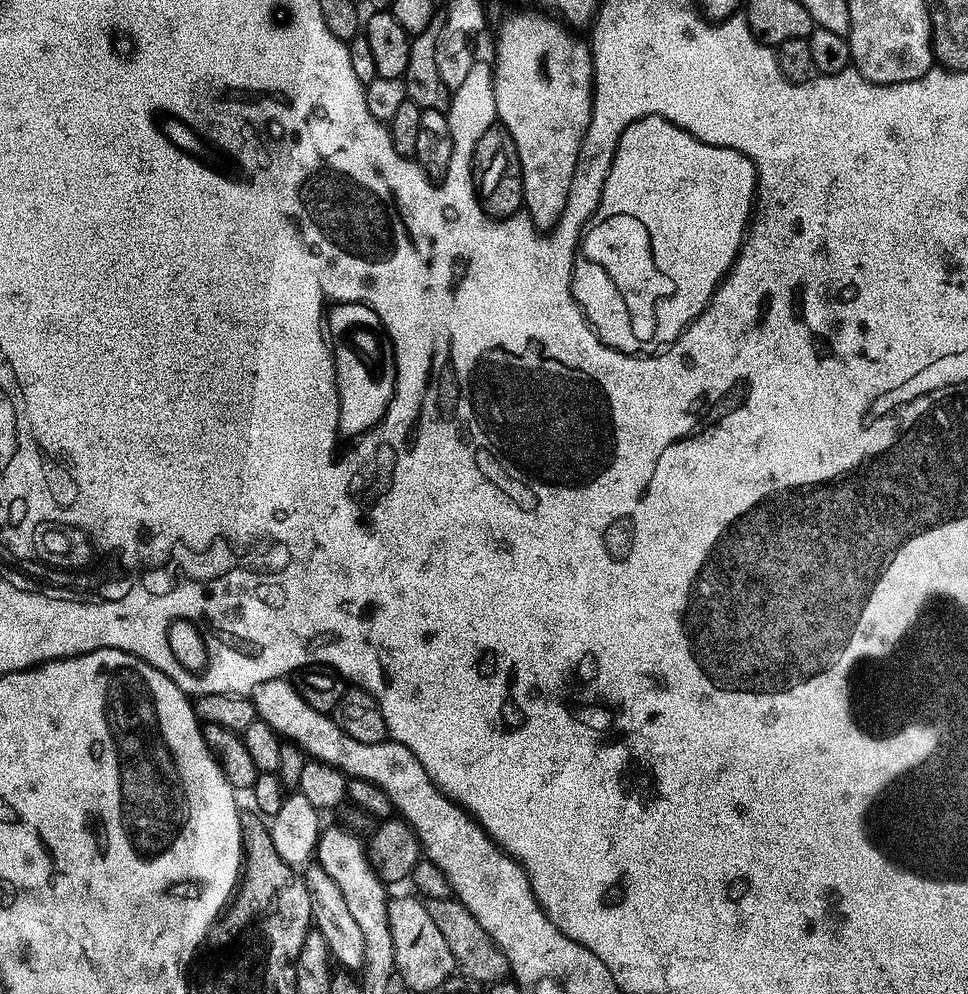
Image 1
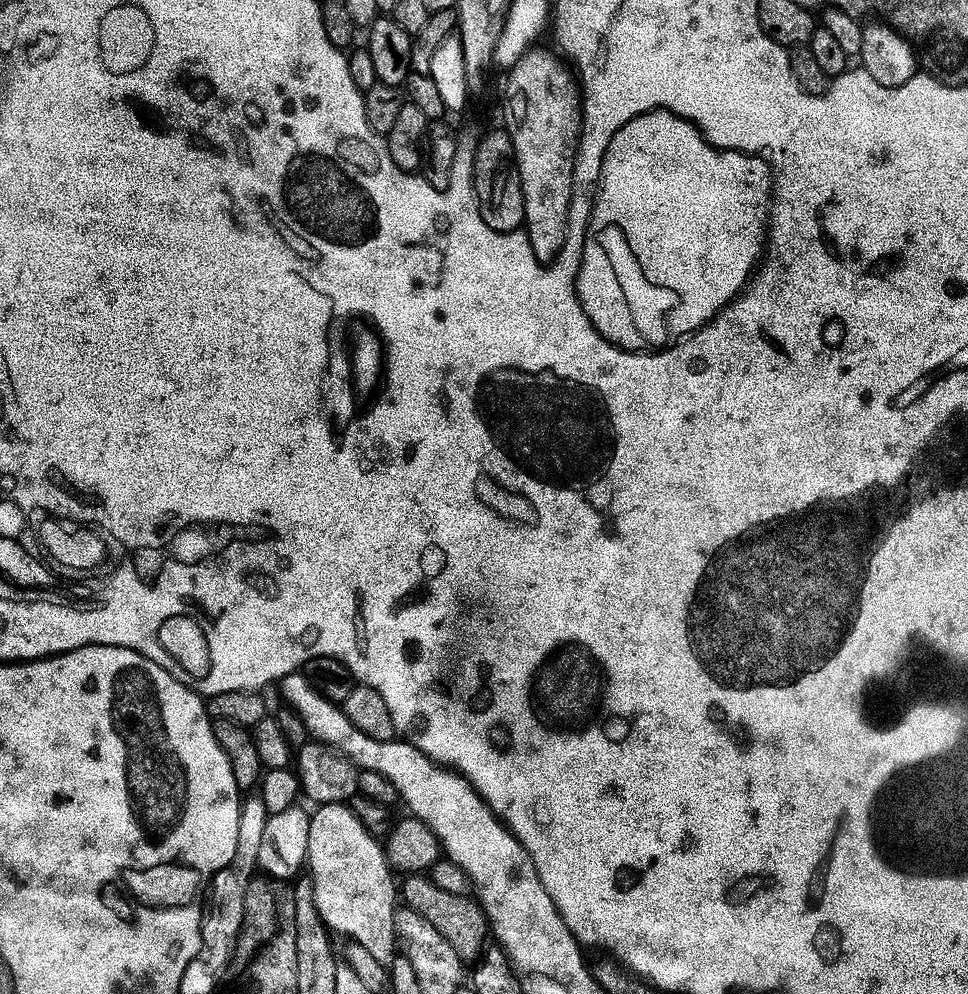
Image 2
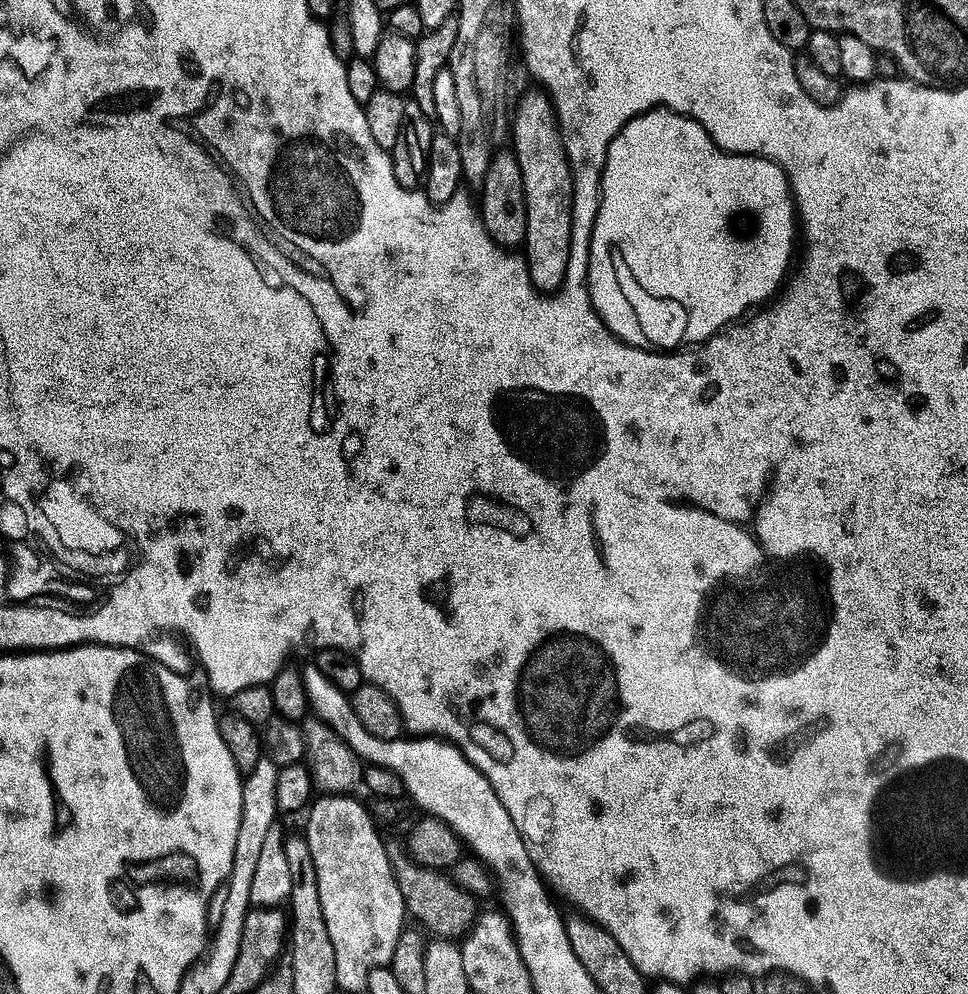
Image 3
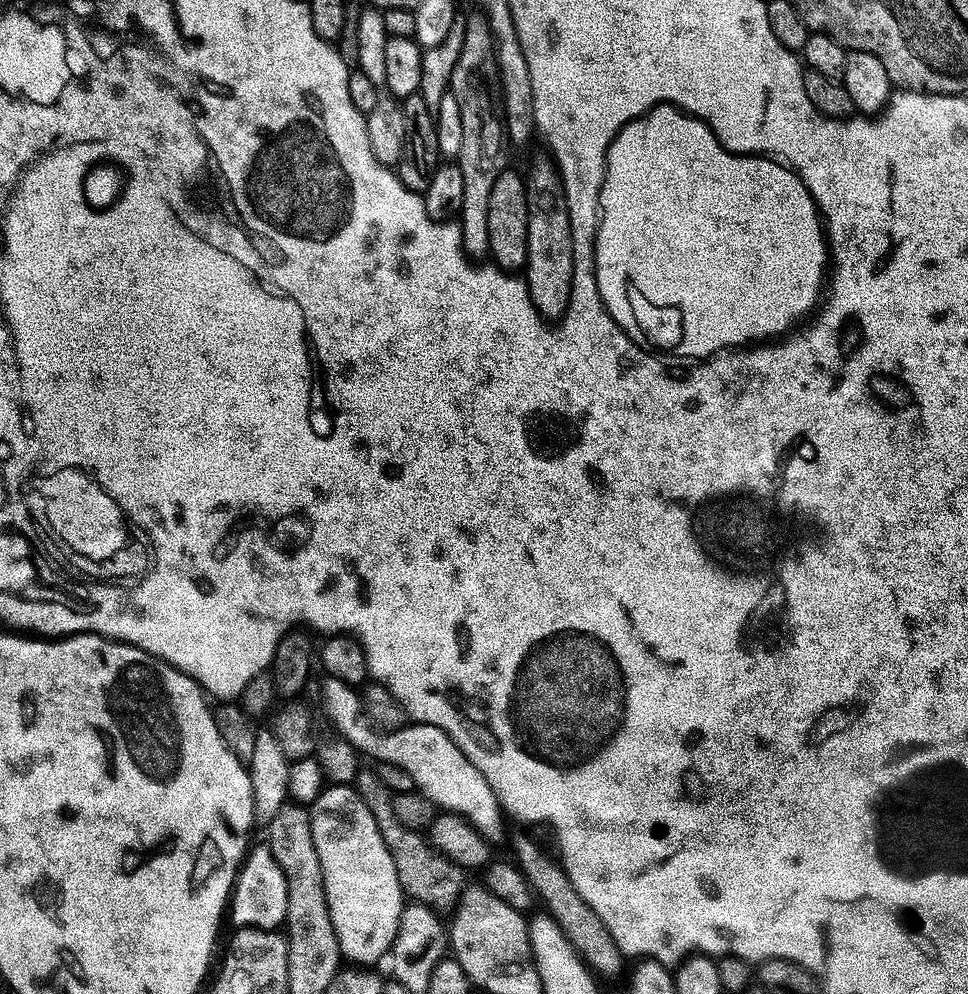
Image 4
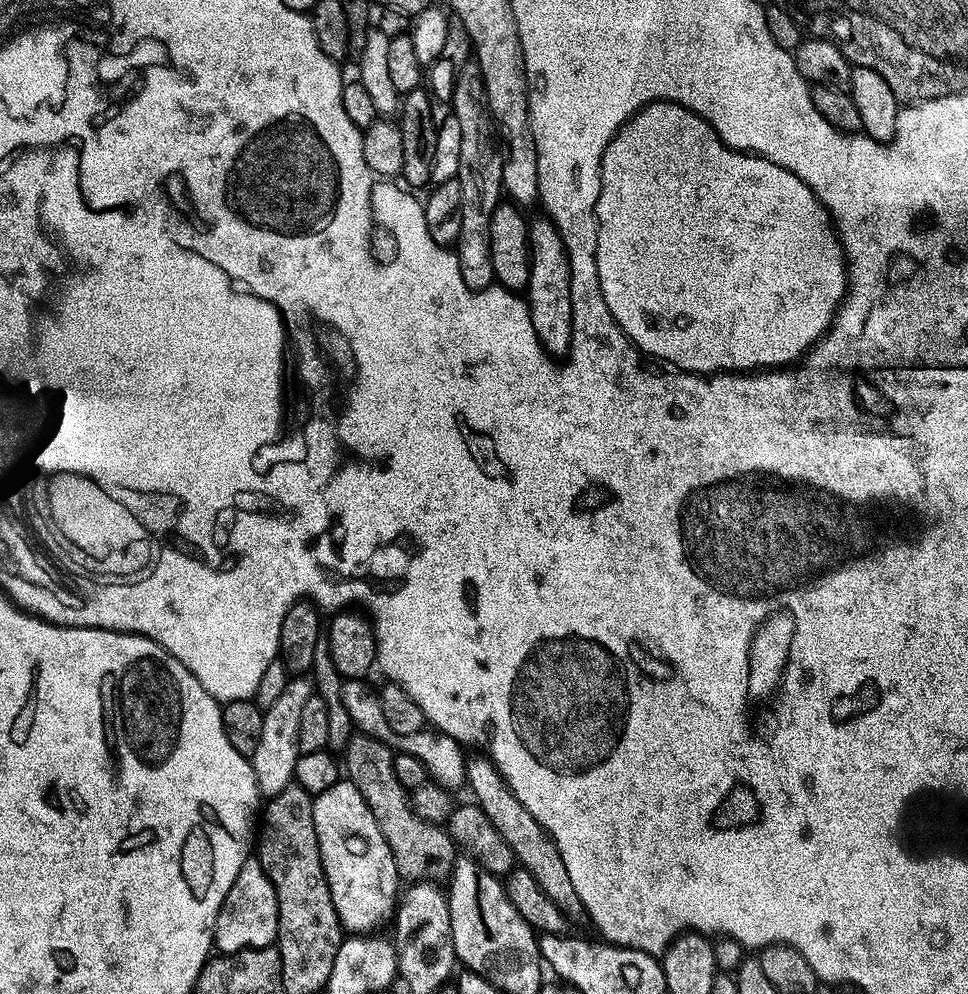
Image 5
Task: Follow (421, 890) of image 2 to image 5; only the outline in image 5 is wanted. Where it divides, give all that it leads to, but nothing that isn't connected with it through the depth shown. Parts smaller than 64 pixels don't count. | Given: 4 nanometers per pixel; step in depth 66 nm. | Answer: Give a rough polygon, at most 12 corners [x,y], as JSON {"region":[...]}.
{"region":[[352,736],[347,783],[366,798],[401,881],[451,881],[456,844],[414,812],[389,745]]}

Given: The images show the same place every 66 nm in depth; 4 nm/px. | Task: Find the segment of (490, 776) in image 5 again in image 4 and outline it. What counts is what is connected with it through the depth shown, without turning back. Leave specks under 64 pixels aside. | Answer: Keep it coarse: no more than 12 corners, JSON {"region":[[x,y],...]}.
{"region":[[530,837],[512,844],[547,913],[599,977],[626,957],[563,865]]}

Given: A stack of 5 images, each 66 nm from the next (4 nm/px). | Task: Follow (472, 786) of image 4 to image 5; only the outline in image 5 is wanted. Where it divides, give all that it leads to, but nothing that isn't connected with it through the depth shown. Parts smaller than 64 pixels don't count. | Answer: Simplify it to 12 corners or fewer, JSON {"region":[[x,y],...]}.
{"region":[[344,680],[342,700],[365,736],[418,758],[429,777],[464,788],[466,755],[457,737],[425,730],[396,737],[377,689]]}

